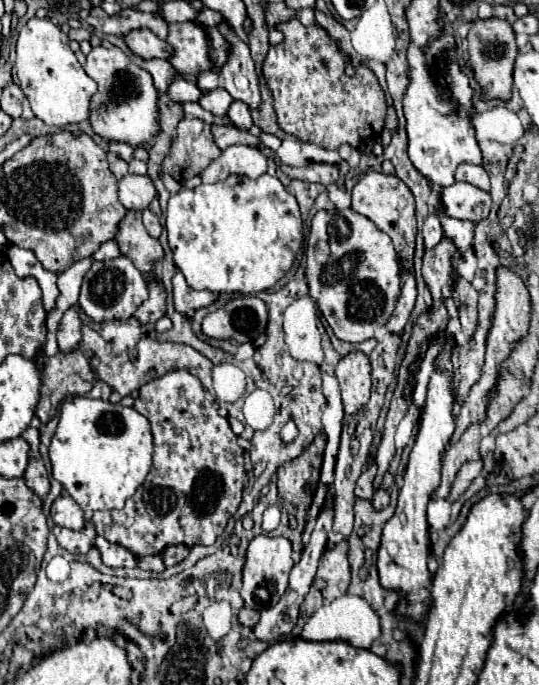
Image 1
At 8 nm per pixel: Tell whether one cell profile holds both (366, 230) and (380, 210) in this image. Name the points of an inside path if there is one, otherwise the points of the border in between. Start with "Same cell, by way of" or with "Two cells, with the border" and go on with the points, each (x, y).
Two cells, with the border (351, 208), (356, 213), (371, 219), (372, 223), (375, 223), (376, 227), (380, 228), (380, 231), (384, 231), (386, 235), (389, 235), (398, 255)

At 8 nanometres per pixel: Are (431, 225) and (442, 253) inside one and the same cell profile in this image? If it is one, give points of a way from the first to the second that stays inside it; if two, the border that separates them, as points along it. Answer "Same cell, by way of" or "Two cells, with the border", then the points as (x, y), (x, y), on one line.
Two cells, with the border (425, 251), (431, 251), (438, 243), (440, 243), (440, 241), (444, 237)

